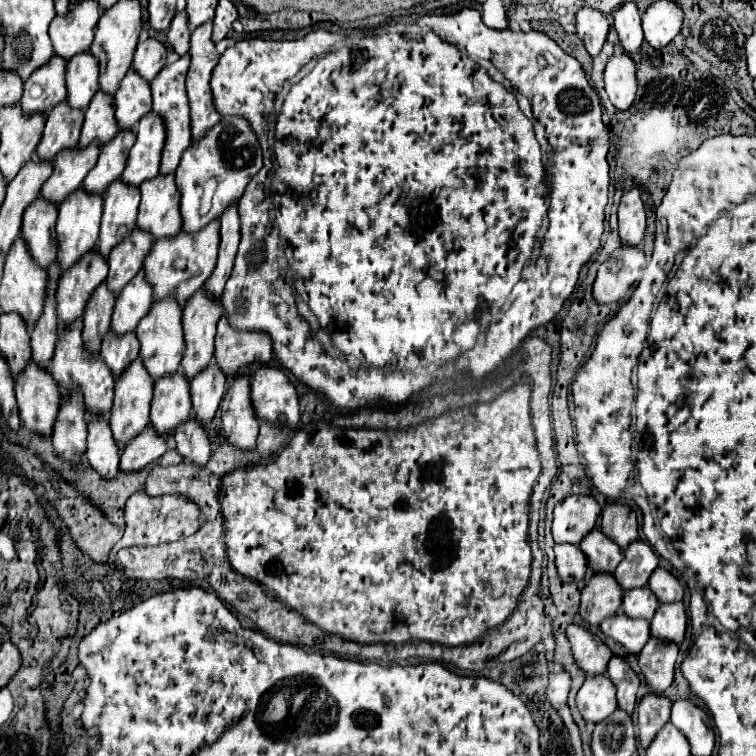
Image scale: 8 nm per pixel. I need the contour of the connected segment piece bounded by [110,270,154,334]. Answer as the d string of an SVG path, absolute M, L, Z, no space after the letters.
M140 270L118 294L110 330L116 334L132 332L138 326L140 318L150 310L152 302L152 284L146 280L144 270Z

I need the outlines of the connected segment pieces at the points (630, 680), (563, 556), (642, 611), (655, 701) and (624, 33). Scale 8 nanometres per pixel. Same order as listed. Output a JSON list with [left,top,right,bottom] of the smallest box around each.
[[608,656,640,712],[556,544,588,582],[622,586,658,620],[638,694,672,748],[614,2,644,54]]

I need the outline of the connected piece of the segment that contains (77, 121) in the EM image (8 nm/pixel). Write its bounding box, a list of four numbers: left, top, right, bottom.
[36,100,84,160]

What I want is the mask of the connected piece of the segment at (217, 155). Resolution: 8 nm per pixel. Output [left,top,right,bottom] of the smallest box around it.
[176,116,262,232]

